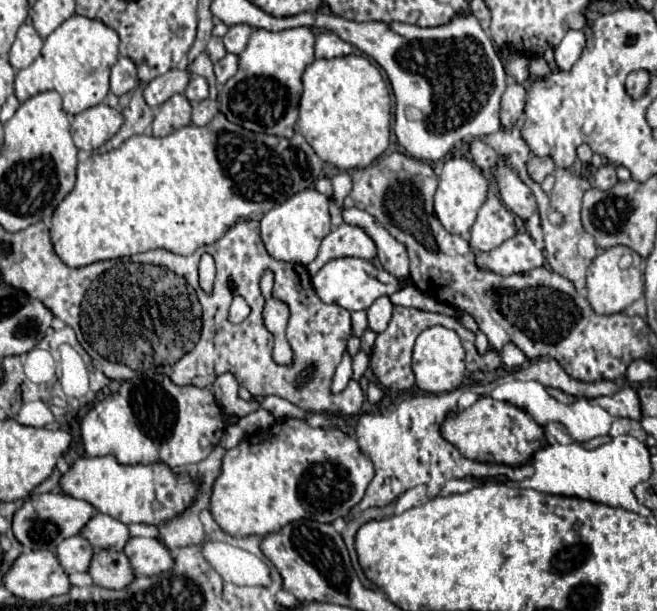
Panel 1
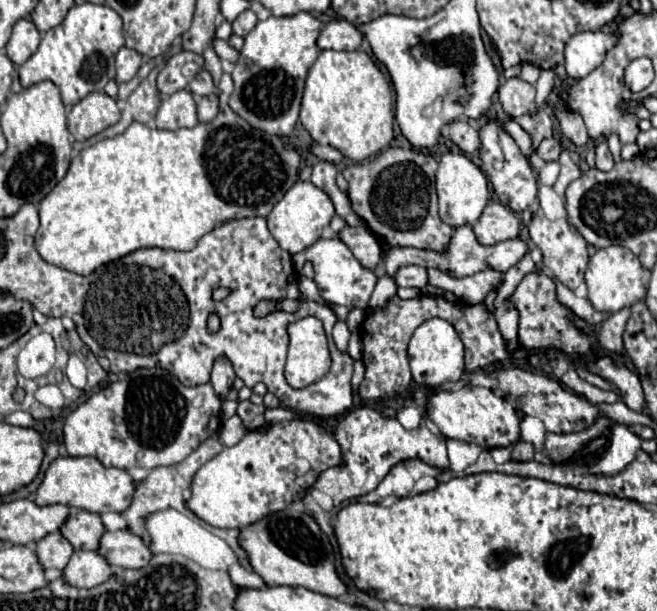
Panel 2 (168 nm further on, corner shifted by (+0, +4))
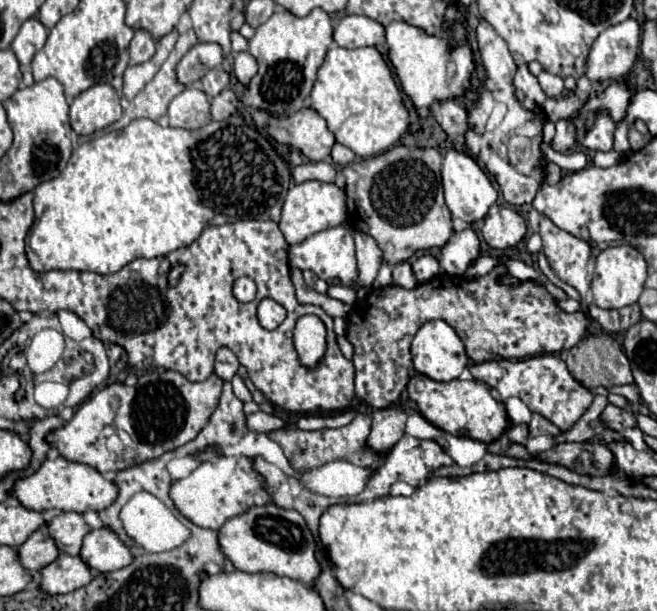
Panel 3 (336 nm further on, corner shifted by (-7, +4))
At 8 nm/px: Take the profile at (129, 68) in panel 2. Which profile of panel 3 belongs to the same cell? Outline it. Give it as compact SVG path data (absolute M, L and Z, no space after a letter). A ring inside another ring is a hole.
M136 30L132 42L130 42L130 62L132 64L142 64L150 60L156 52L156 40L152 38L150 32L146 30Z

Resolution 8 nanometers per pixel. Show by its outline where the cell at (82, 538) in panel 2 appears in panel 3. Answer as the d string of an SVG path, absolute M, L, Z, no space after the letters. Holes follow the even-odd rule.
M62 512L54 516L48 524L48 534L56 542L58 550L70 556L78 556L78 548L82 546L82 536L88 532L88 524L76 512Z

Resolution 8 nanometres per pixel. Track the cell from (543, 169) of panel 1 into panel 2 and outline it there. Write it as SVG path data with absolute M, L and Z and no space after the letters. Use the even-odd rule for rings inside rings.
M545 138L545 140L541 142L541 146L537 148L537 156L539 156L543 162L559 160L559 152L561 152L561 146L559 146L559 140L557 140L557 138Z

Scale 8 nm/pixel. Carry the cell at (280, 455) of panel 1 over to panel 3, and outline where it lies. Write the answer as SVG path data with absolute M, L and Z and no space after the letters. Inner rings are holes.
M218 456L214 460L202 462L190 476L172 482L170 498L180 514L192 524L212 530L222 528L230 516L238 516L250 506L262 506L270 502L262 476L254 472L252 458L246 456Z

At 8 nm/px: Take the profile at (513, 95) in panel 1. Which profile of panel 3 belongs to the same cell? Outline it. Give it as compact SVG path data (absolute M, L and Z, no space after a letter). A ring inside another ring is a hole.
M528 64L518 66L518 72L514 76L514 86L516 86L516 96L518 96L518 100L522 100L524 108L538 110L542 106L542 102L546 100L546 94L542 92L538 78L534 74L530 74Z

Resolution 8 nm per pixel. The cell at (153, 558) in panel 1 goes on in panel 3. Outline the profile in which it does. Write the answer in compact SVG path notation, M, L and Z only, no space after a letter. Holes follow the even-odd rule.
M108 528L90 530L84 536L80 558L84 564L88 564L92 570L98 572L112 572L124 568L126 564L130 564L130 560L134 560L130 550Z

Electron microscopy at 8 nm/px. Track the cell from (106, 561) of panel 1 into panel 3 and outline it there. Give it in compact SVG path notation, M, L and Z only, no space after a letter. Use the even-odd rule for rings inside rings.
M58 556L54 562L40 570L38 588L46 594L68 594L86 586L92 580L90 568L78 556Z

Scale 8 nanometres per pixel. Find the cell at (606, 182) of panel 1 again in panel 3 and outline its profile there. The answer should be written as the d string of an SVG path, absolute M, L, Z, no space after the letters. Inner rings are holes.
M598 112L594 118L594 124L588 128L582 144L588 150L612 150L614 144L614 120L610 118L608 112Z

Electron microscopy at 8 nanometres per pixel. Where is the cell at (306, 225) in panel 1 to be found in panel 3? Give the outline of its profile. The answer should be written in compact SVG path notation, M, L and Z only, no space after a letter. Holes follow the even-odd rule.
M308 180L302 184L294 184L288 190L286 202L282 206L282 220L280 220L280 230L286 238L288 244L300 244L308 236L332 228L346 222L346 196L344 190L340 190L332 182L320 182L320 180Z

